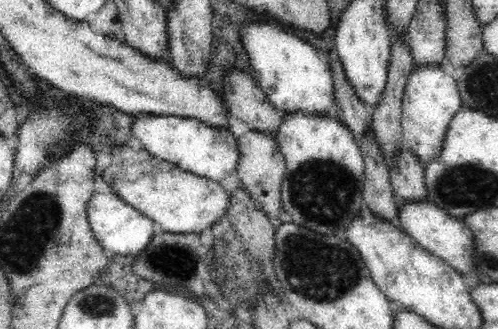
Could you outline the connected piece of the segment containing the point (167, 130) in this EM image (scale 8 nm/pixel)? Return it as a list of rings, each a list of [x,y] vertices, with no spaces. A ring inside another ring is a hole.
[[[151,115],[147,119],[137,119],[133,125],[133,135],[145,145],[151,156],[163,161],[174,162],[181,169],[197,173],[215,182],[225,180],[237,167],[240,159],[238,139],[229,129],[215,129],[189,117],[159,117]]]

